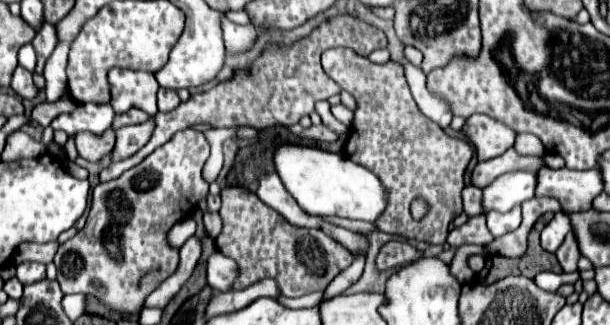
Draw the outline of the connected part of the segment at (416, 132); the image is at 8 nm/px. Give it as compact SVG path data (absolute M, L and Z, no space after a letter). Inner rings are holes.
M330 48L322 54L322 66L324 72L358 102L344 154L374 172L388 192L388 208L380 214L376 226L388 234L444 244L448 224L462 212L460 192L464 188L464 170L472 158L472 146L466 140L450 138L416 108L404 70L394 60L372 64L350 48ZM414 198L428 202L428 216L418 222L412 220L410 214Z

